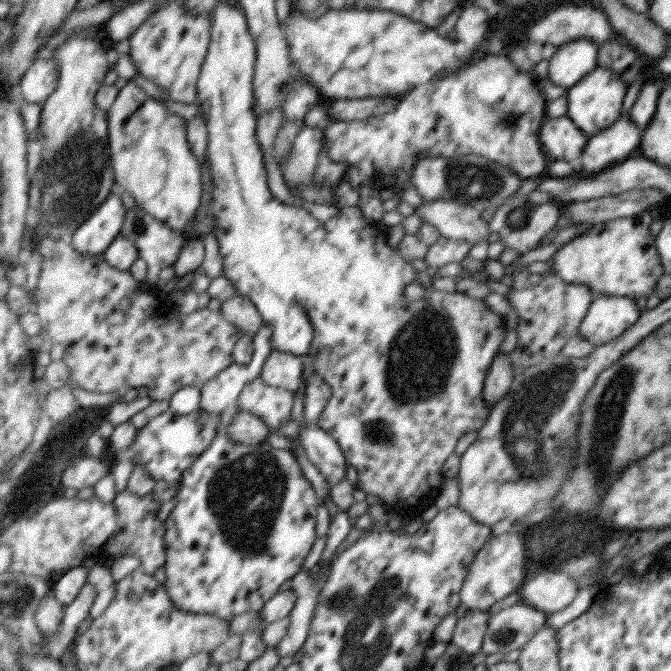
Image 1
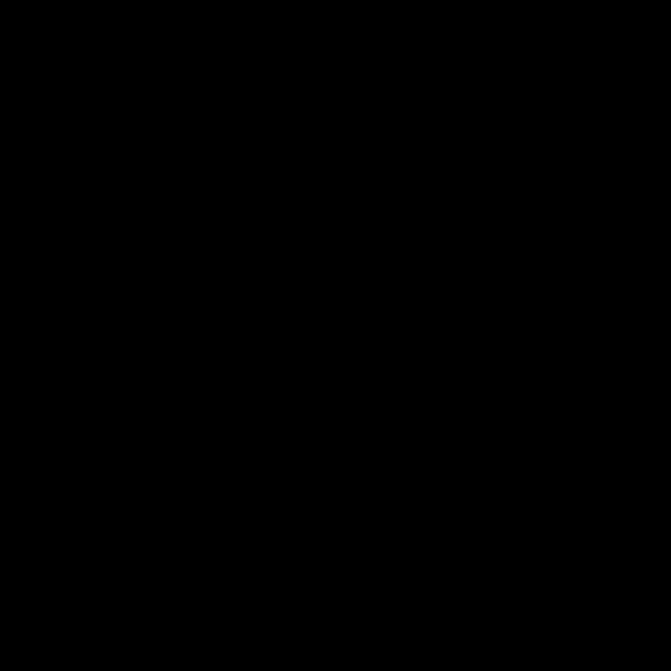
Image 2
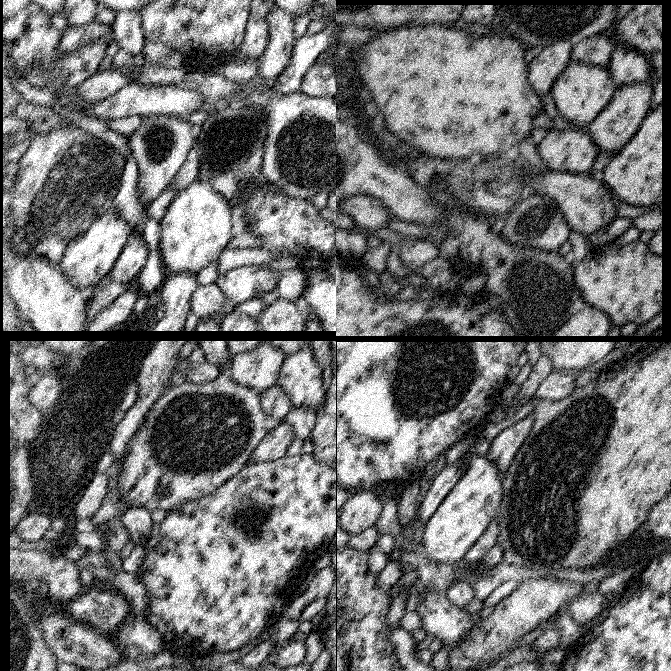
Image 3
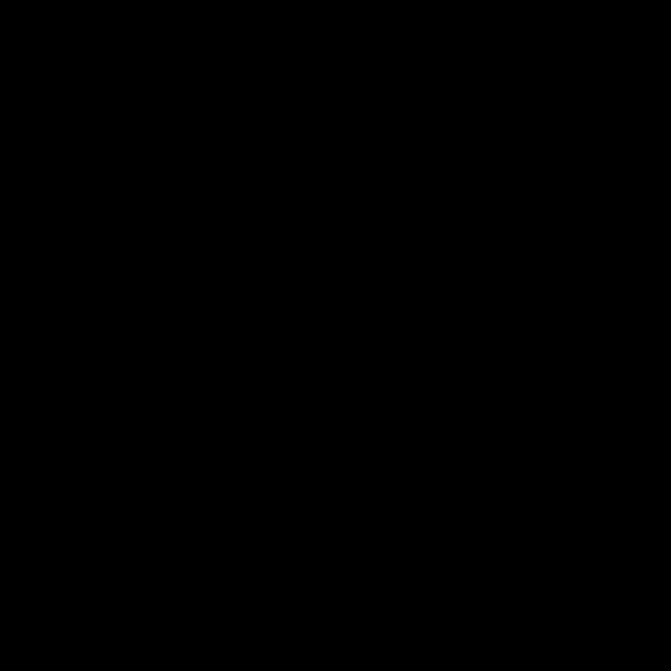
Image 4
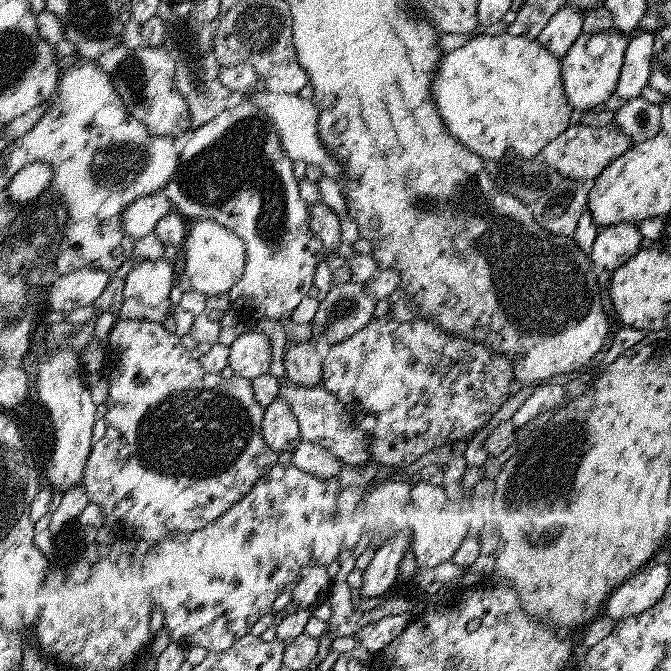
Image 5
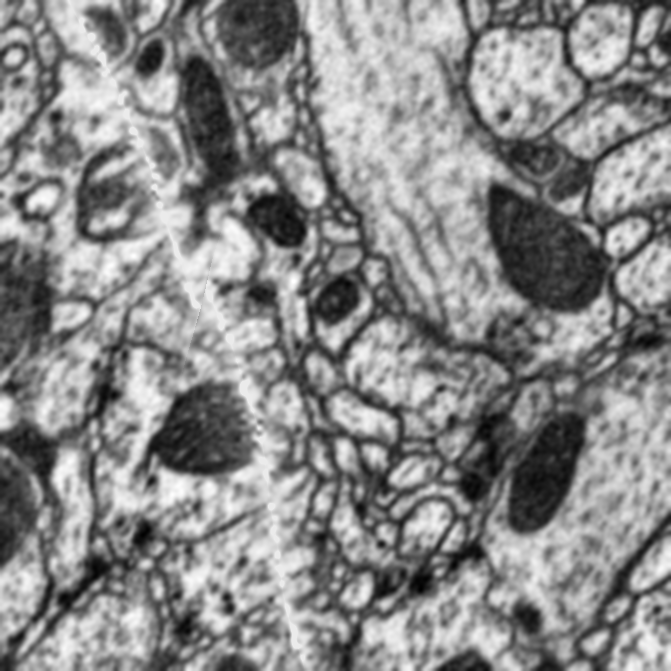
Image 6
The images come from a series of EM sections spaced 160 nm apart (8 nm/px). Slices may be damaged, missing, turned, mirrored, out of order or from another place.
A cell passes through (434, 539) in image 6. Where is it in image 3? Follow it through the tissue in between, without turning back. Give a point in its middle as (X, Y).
(467, 512)

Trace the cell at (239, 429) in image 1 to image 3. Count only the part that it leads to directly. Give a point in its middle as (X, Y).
(275, 447)

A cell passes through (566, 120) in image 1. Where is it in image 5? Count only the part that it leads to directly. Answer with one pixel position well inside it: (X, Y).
(584, 152)

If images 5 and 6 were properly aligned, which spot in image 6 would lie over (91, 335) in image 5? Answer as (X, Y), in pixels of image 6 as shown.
(97, 354)

